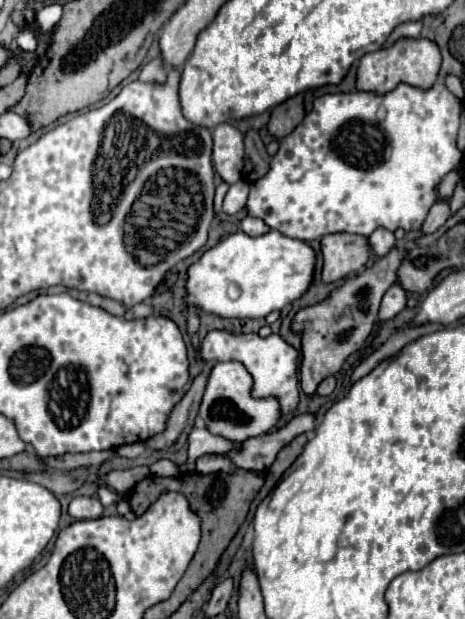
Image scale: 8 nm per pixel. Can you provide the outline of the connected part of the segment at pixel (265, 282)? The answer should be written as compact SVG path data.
M271 230L263 236L249 236L245 232L229 234L227 238L221 238L211 250L207 250L199 262L195 262L189 268L189 280L187 280L187 304L199 306L201 310L207 310L211 314L223 316L223 318L265 318L273 310L281 310L293 300L301 298L307 288L313 282L315 276L315 250L297 238L289 238L277 230Z

